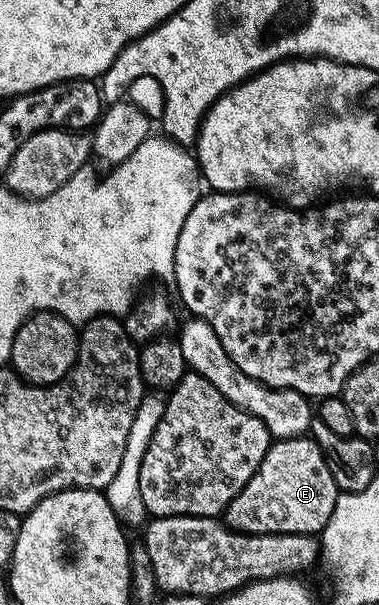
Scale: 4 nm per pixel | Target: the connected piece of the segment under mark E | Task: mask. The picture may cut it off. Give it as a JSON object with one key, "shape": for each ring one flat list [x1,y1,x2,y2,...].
{"shape":[[311,437,295,439,276,439,269,447,266,457,262,457,262,465,246,481,246,485,230,501,230,505,222,512,223,522,233,531,241,531,247,535,277,535,278,533,302,533,316,535,323,532,330,517,338,511,338,492,334,477,330,477,330,465,326,465,326,457,322,449]]}

